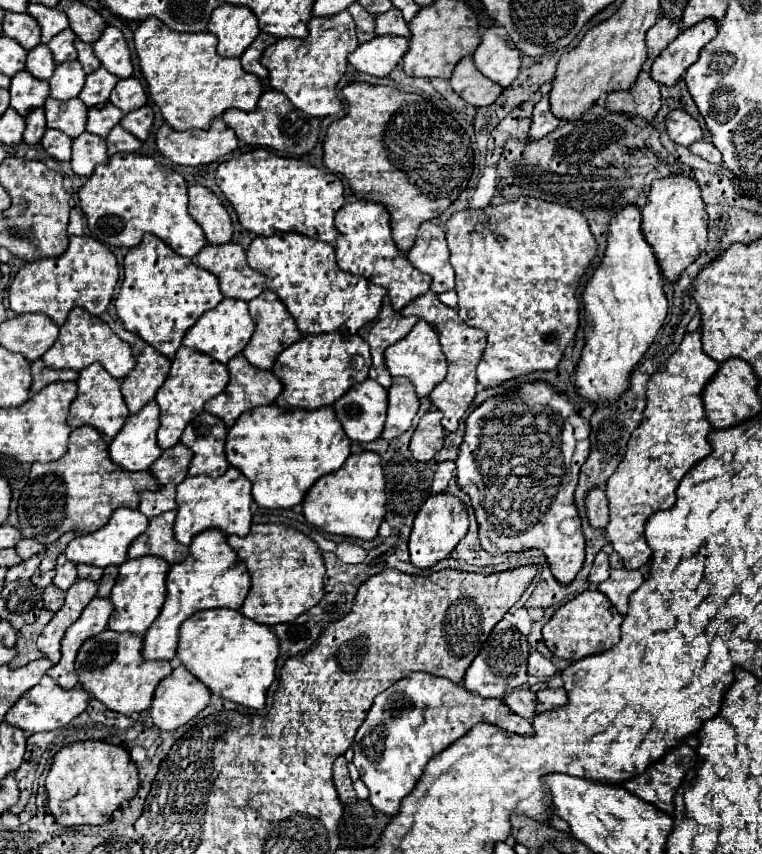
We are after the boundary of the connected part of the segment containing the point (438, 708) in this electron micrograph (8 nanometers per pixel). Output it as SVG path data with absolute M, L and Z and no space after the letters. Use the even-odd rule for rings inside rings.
M411 672L377 694L351 746L355 752L353 764L369 788L369 802L373 808L387 816L395 816L401 800L415 788L425 772L427 762L479 722L501 722L509 732L523 736L533 734L531 722L511 712L501 698L481 698L461 684L427 672Z

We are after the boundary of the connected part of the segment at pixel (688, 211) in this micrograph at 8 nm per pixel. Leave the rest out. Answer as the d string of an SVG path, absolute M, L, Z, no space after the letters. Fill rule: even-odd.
M671 174L661 180L653 180L647 204L643 208L643 234L657 252L663 276L671 282L705 250L707 246L707 210L701 198L699 184L685 174Z

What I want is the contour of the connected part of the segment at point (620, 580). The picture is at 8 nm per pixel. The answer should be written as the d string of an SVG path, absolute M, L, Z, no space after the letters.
M611 570L611 576L597 588L611 600L619 614L627 614L627 602L631 592L643 584L643 574L639 570Z

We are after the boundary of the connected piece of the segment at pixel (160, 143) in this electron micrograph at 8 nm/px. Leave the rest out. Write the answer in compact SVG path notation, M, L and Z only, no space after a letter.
M215 118L211 122L211 126L207 130L187 130L187 132L177 132L171 126L163 124L157 134L155 134L155 142L159 152L171 160L173 164L183 164L183 166L201 166L201 164L209 164L219 160L225 154L231 154L237 148L237 136L235 132L219 118Z

